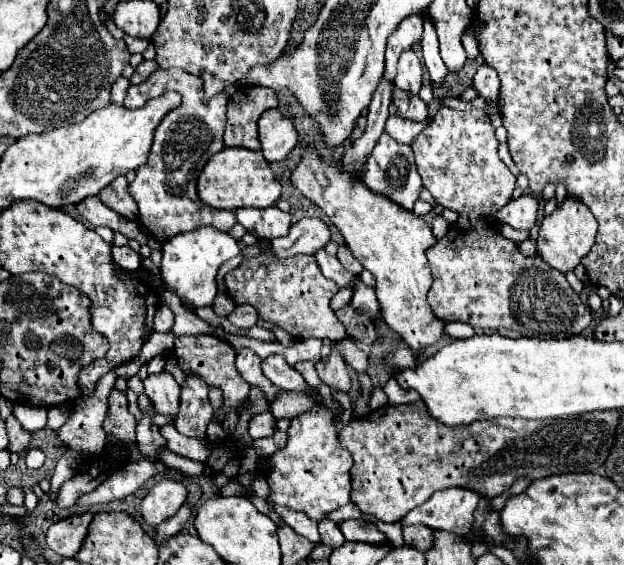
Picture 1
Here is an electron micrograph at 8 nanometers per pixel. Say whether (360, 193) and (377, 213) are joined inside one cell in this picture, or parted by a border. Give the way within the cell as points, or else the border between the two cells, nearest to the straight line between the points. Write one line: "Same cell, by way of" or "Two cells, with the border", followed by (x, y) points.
Same cell, by way of (363, 209)

